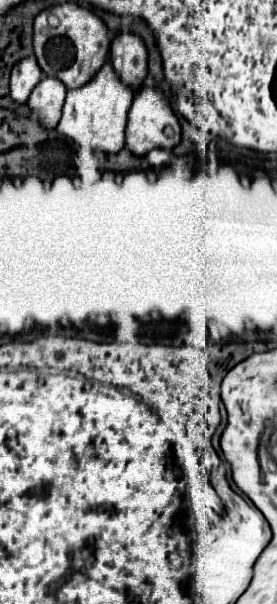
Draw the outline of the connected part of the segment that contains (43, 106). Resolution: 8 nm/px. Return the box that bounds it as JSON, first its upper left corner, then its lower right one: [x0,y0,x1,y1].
[29,78,65,130]

